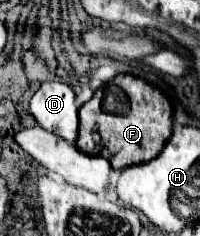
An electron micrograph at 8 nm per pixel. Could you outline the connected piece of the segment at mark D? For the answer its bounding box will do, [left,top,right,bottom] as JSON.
[30,82,78,142]

